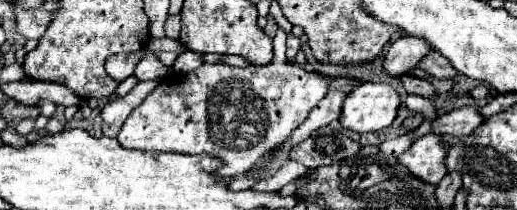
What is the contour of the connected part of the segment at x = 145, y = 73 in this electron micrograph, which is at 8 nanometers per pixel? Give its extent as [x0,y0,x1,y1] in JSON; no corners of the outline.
[135,50,171,80]

